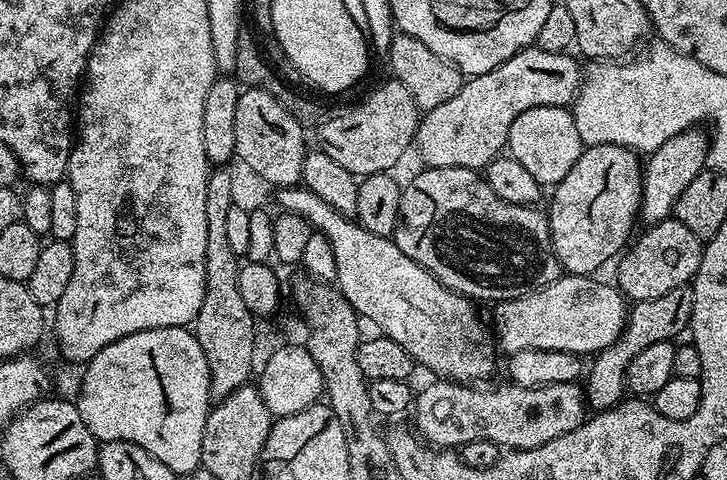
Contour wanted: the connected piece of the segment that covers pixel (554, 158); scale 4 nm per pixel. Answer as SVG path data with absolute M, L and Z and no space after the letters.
M534 106L526 110L526 114L518 114L518 118L514 118L514 126L510 126L506 145L510 155L522 162L522 167L542 186L555 186L562 182L585 147L582 138L578 138L578 126L571 111L558 106Z

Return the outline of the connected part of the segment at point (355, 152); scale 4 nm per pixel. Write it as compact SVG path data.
M388 78L385 84L378 85L361 104L356 104L353 108L338 113L337 116L329 115L324 123L315 129L314 136L320 143L317 144L319 151L330 154L330 158L334 162L338 162L338 166L342 166L342 170L350 170L352 176L363 178L370 174L393 171L392 167L403 158L404 151L413 147L416 127L420 124L421 119L421 109L416 107L410 90L406 90L406 86L402 86L400 80Z

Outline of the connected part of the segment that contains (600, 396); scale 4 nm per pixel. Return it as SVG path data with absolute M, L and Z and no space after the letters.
M691 287L675 288L670 290L670 294L662 294L662 298L653 300L638 300L631 305L628 314L628 323L624 325L624 334L610 346L606 346L602 351L595 353L592 369L587 369L586 380L586 400L589 405L593 404L593 409L605 410L615 408L626 396L626 385L628 382L628 367L630 362L646 346L654 346L654 342L663 340L675 341L676 336L680 336L689 331L690 314L694 310L694 294Z

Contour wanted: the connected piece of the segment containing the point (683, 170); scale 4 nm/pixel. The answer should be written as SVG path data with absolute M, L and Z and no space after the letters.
M699 127L687 128L682 134L674 134L670 142L662 145L658 151L647 157L648 165L643 165L643 184L641 186L640 213L645 225L657 224L660 220L667 220L675 213L678 194L698 178L700 172L705 171L708 162L709 135Z

